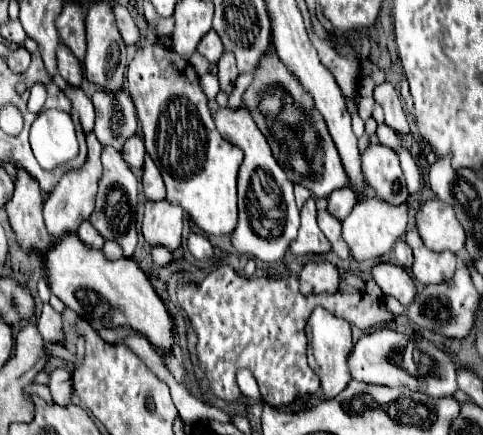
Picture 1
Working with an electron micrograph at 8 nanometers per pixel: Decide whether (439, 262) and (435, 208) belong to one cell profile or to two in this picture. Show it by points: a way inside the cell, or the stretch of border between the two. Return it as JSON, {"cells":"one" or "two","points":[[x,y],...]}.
{"cells":"two","points":[[416,228],[428,249],[435,252],[451,251],[459,256]]}

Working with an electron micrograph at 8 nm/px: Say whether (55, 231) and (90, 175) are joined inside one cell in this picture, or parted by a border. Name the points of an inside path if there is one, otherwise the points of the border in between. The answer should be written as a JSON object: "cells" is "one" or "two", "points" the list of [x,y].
{"cells":"one","points":[[77,206]]}

